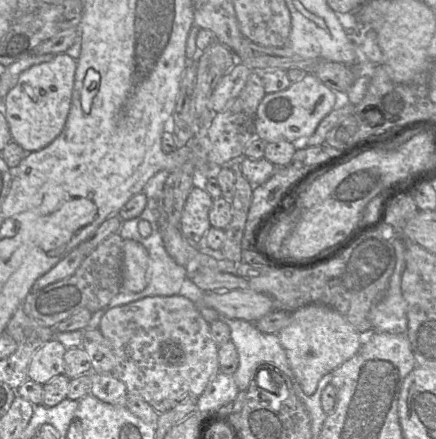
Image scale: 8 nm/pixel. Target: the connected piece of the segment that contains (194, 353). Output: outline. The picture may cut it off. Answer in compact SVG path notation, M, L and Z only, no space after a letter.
M149 296L108 310L98 330L109 341L115 356L112 376L120 380L127 393L139 396L158 414L163 414L183 398L198 398L219 372L218 345L203 319L189 299L180 296Z

